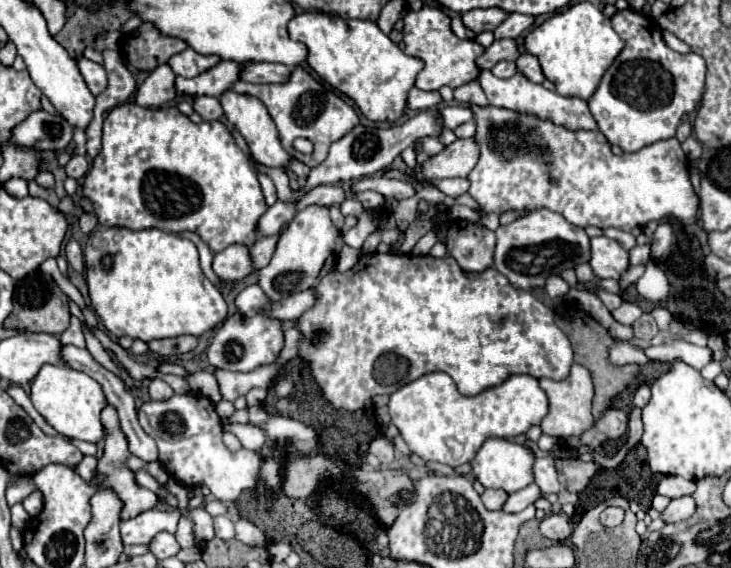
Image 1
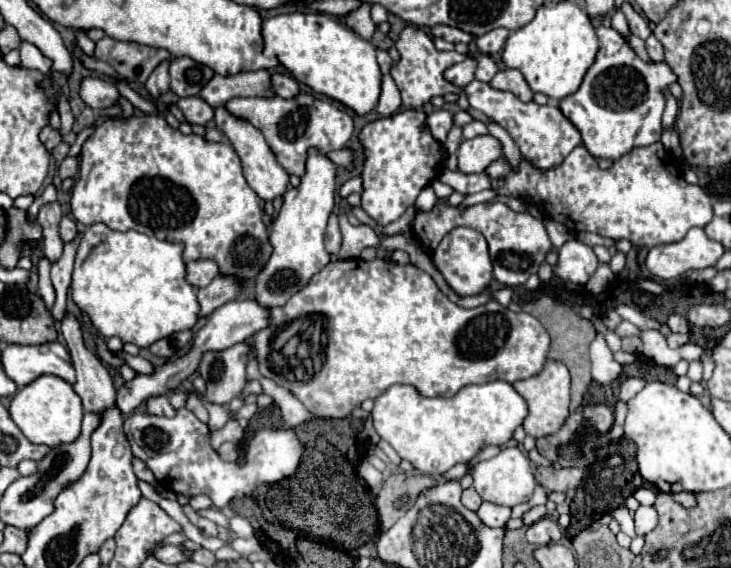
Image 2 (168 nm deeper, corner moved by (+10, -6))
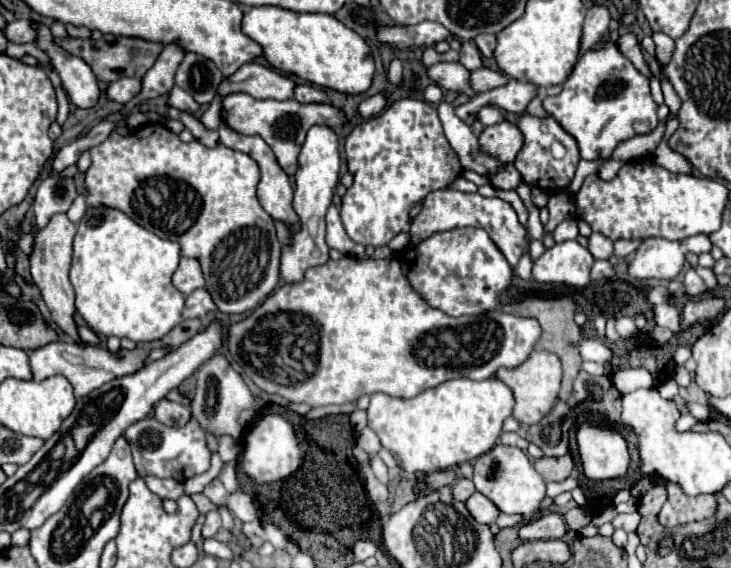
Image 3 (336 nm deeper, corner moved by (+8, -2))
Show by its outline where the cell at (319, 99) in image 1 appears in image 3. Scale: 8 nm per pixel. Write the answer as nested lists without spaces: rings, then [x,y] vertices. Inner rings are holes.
[[[229,93],[223,97],[223,109],[221,117],[231,127],[233,131],[241,135],[259,135],[263,141],[273,149],[279,167],[287,173],[293,175],[297,171],[297,157],[299,149],[305,141],[305,133],[311,125],[327,125],[327,127],[337,127],[343,125],[345,115],[335,109],[333,105],[327,103],[309,103],[303,105],[295,99],[287,101],[273,101],[273,99],[253,99],[247,93]]]

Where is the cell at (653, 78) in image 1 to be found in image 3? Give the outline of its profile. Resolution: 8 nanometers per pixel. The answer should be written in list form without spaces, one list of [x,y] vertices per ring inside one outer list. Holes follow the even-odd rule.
[[[611,41],[585,53],[573,65],[571,75],[563,83],[563,91],[543,99],[543,109],[577,141],[579,155],[585,161],[609,159],[621,141],[639,133],[635,125],[645,123],[647,133],[659,123],[657,103],[649,91],[649,79],[643,77]]]

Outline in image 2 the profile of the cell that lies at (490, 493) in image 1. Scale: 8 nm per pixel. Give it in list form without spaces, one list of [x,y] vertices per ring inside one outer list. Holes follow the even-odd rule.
[[[469,487],[469,489],[463,491],[463,505],[465,505],[467,509],[477,511],[477,509],[481,507],[481,503],[483,503],[483,499],[477,495],[477,491],[475,491],[473,487]]]

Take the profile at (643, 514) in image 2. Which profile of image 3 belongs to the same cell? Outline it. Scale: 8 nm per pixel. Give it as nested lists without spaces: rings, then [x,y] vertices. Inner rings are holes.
[[[631,513],[631,515],[615,515],[615,519],[611,521],[611,525],[615,529],[623,529],[627,533],[635,531],[639,525],[639,513]]]

